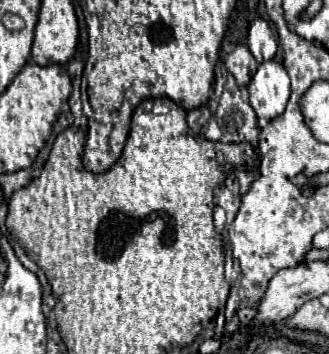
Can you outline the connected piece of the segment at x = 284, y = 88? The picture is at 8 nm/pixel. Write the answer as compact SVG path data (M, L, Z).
M266 61L258 67L248 85L250 105L258 119L272 121L282 115L290 97L290 77L286 69L276 61Z

